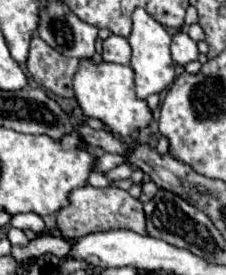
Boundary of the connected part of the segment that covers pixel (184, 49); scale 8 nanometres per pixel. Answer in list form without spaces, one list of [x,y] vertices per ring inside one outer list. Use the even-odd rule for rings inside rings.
[[[179,31],[177,35],[173,35],[171,41],[171,57],[179,65],[187,65],[189,61],[195,61],[199,57],[197,43],[185,31]]]

